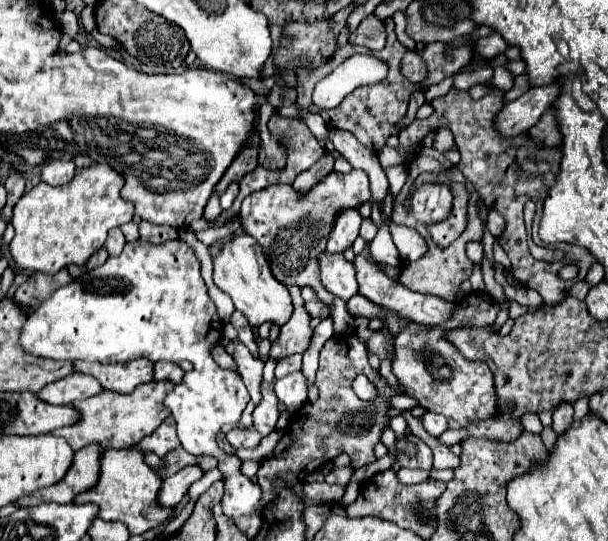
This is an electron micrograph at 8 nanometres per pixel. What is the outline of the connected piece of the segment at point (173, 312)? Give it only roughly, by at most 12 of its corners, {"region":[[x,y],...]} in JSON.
{"region":[[182,240],[126,242],[30,312],[52,360],[190,360],[164,404],[218,458],[228,518],[262,488],[216,444],[250,402]]}

